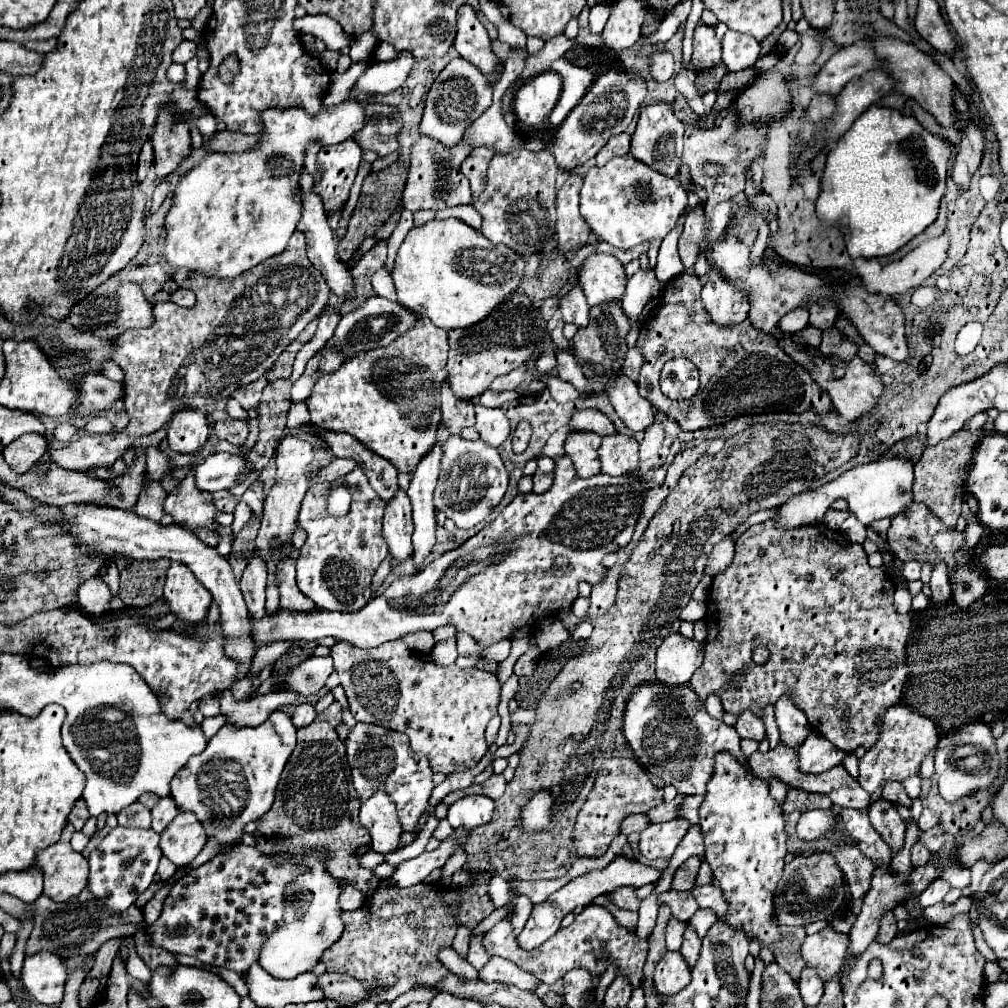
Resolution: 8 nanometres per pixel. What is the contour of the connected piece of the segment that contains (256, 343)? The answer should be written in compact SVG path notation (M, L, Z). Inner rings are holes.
M294 231L288 249L274 259L266 259L258 267L238 275L238 279L210 279L202 273L180 269L176 283L184 289L196 291L196 305L192 309L178 307L176 303L154 305L154 325L148 329L130 329L116 337L112 347L114 361L126 371L124 403L130 407L128 427L120 433L84 435L62 449L48 449L51 461L71 471L88 471L92 467L112 467L116 459L124 457L134 441L162 429L178 409L204 409L230 397L238 387L248 385L262 377L278 359L278 355L300 335L300 331L318 317L328 301L330 289L322 273L306 257L306 241L302 231Z

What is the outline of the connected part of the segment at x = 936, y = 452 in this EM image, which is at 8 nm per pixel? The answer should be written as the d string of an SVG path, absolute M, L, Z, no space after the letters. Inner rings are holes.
M978 413L974 415L970 421L966 421L964 429L958 435L952 435L950 439L936 443L934 447L926 447L922 459L916 463L914 475L914 501L924 503L934 517L938 517L944 525L954 527L954 521L960 515L962 503L964 503L964 479L966 479L966 471L970 469L972 463L972 455L976 449L976 443L980 443L982 433L984 433L984 423L988 421L986 413Z

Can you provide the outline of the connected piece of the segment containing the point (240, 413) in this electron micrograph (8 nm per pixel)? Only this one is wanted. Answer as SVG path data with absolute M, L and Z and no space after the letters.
M228 399L228 415L232 419L242 419L248 425L248 413L234 399Z

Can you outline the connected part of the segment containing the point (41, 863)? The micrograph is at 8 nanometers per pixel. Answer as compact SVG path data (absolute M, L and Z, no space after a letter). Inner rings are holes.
M68 823L60 841L40 851L36 861L36 865L44 869L44 895L58 903L68 901L70 897L78 897L86 887L88 863L82 853L76 853L70 847L72 833L74 827Z

